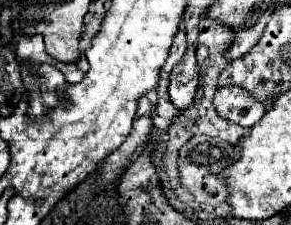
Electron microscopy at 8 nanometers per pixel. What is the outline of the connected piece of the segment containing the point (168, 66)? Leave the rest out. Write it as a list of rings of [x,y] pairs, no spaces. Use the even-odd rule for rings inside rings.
[[[178,30],[178,34],[174,36],[174,42],[172,42],[172,48],[170,48],[170,56],[168,56],[168,60],[166,60],[166,64],[164,64],[164,72],[172,72],[172,68],[180,62],[180,58],[184,56],[184,50],[186,50],[186,34],[184,34],[184,30]]]

